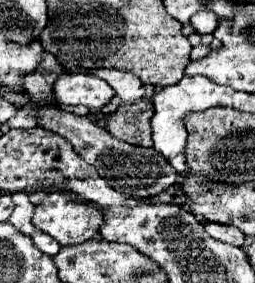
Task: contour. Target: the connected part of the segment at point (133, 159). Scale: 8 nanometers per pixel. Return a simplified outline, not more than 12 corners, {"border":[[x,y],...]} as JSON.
{"border":[[35,105],[115,191],[157,195],[179,175],[153,147],[115,139],[89,117]]}

